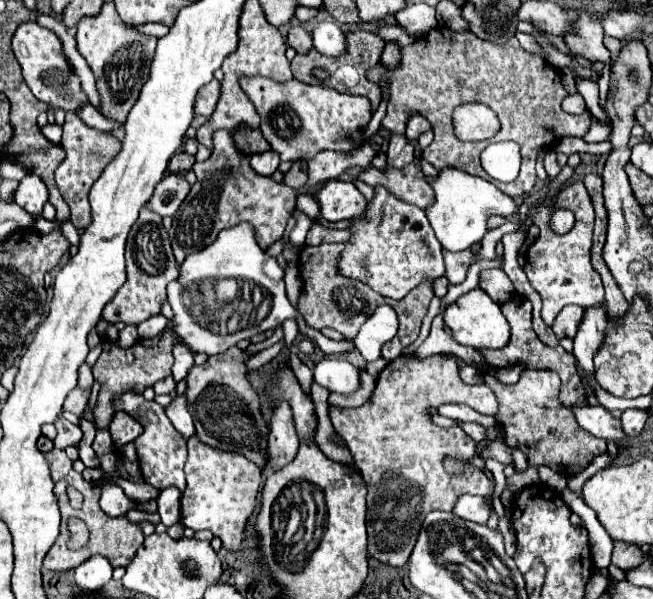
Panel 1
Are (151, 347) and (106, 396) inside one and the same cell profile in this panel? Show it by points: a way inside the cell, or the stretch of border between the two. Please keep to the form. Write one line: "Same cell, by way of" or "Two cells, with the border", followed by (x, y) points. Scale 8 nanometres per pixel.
Same cell, by way of (127, 370)

